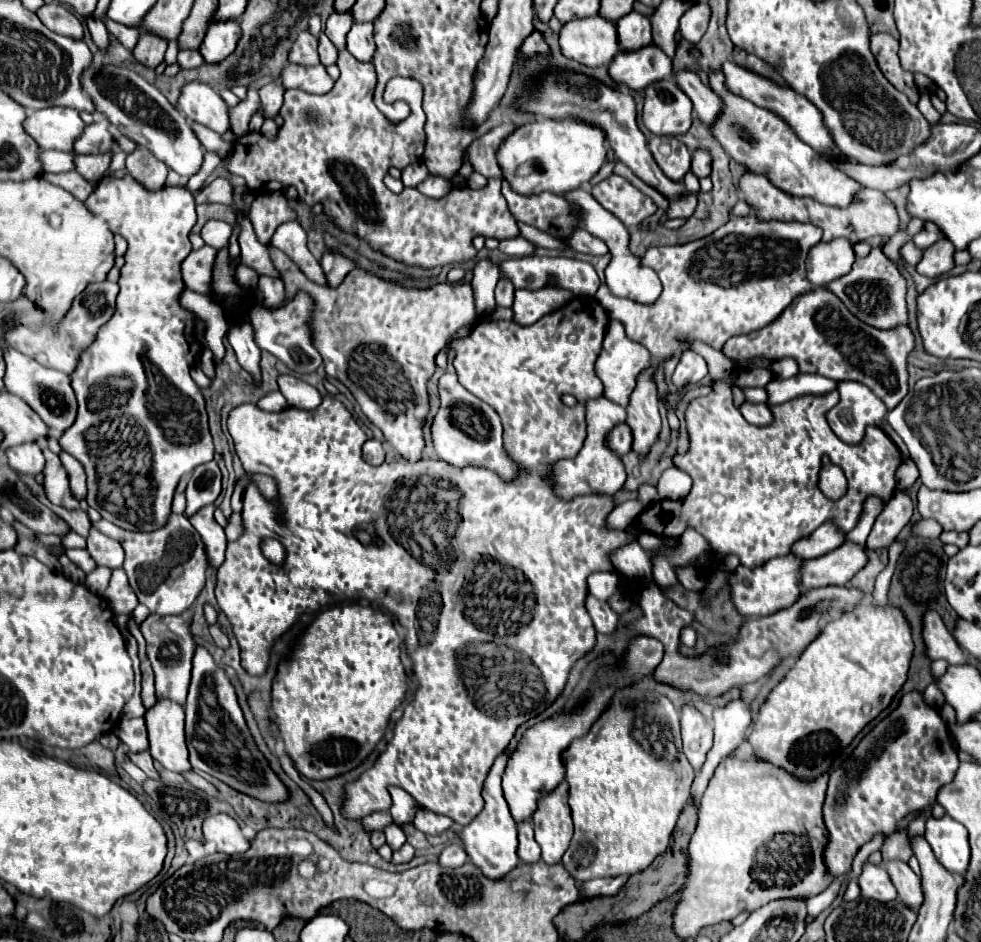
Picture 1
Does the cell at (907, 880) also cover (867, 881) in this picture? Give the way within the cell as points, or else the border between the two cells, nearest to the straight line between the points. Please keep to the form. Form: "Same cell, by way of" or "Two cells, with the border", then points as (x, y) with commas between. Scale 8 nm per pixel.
Two cells, with the border (881, 865), (888, 873), (892, 884), (896, 887), (897, 899)

